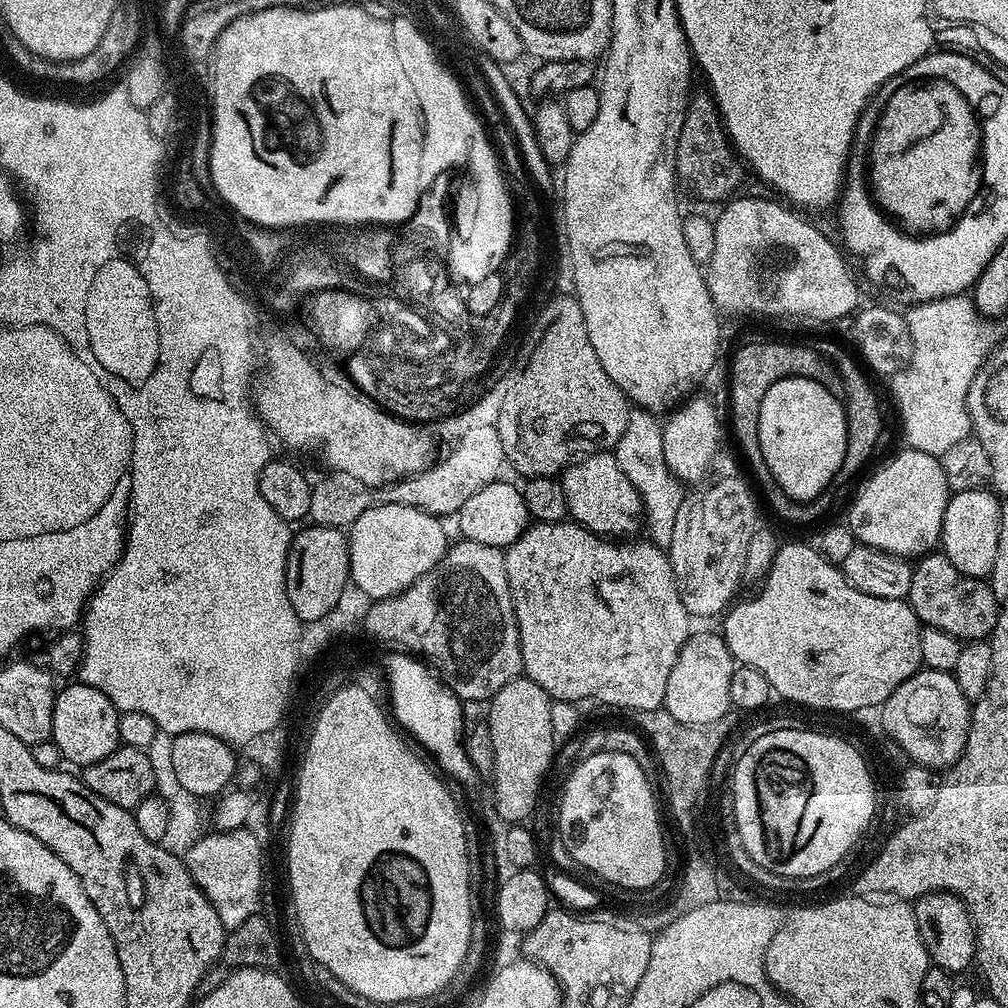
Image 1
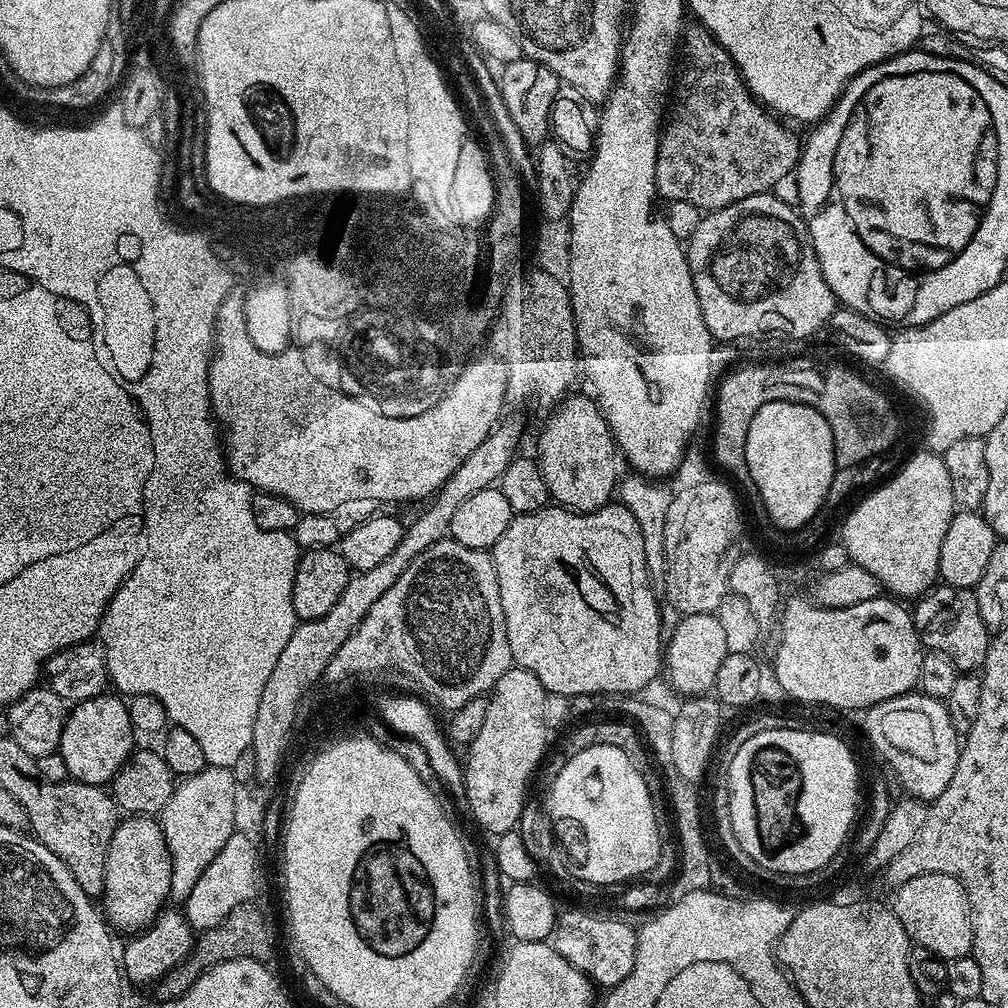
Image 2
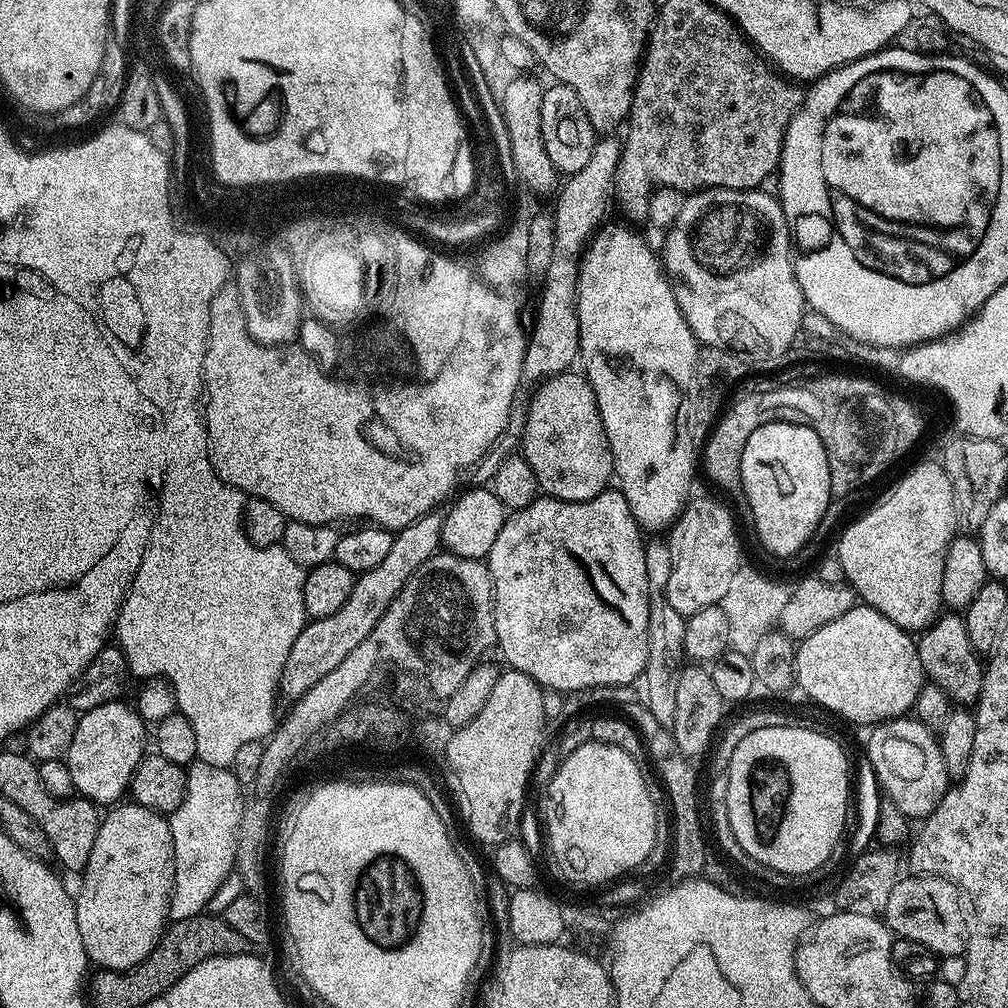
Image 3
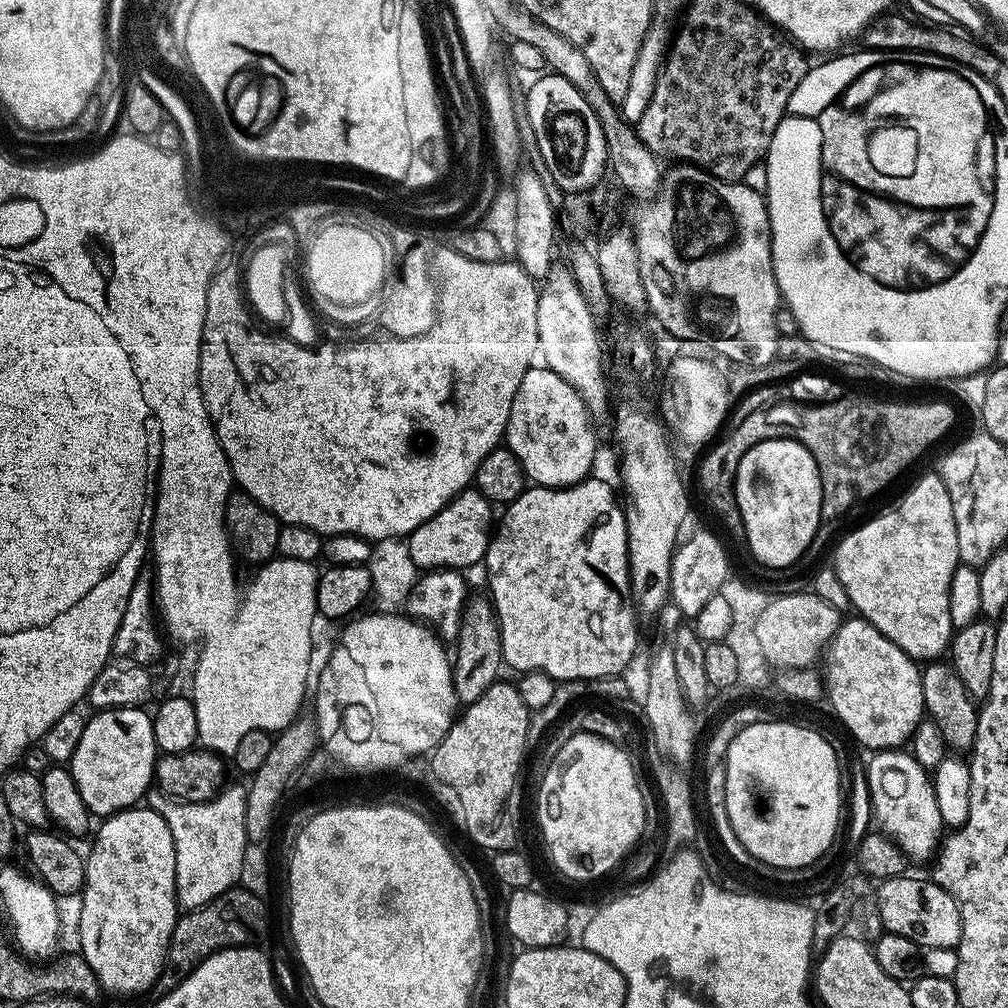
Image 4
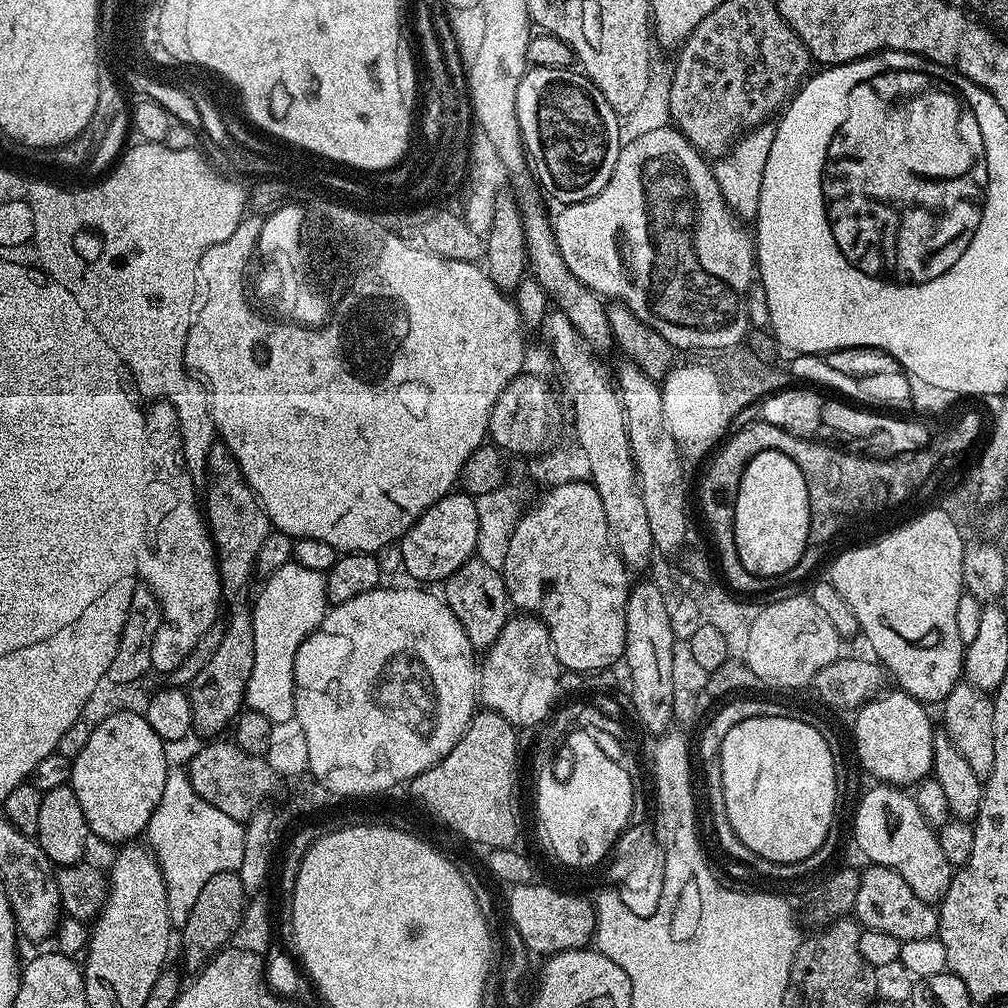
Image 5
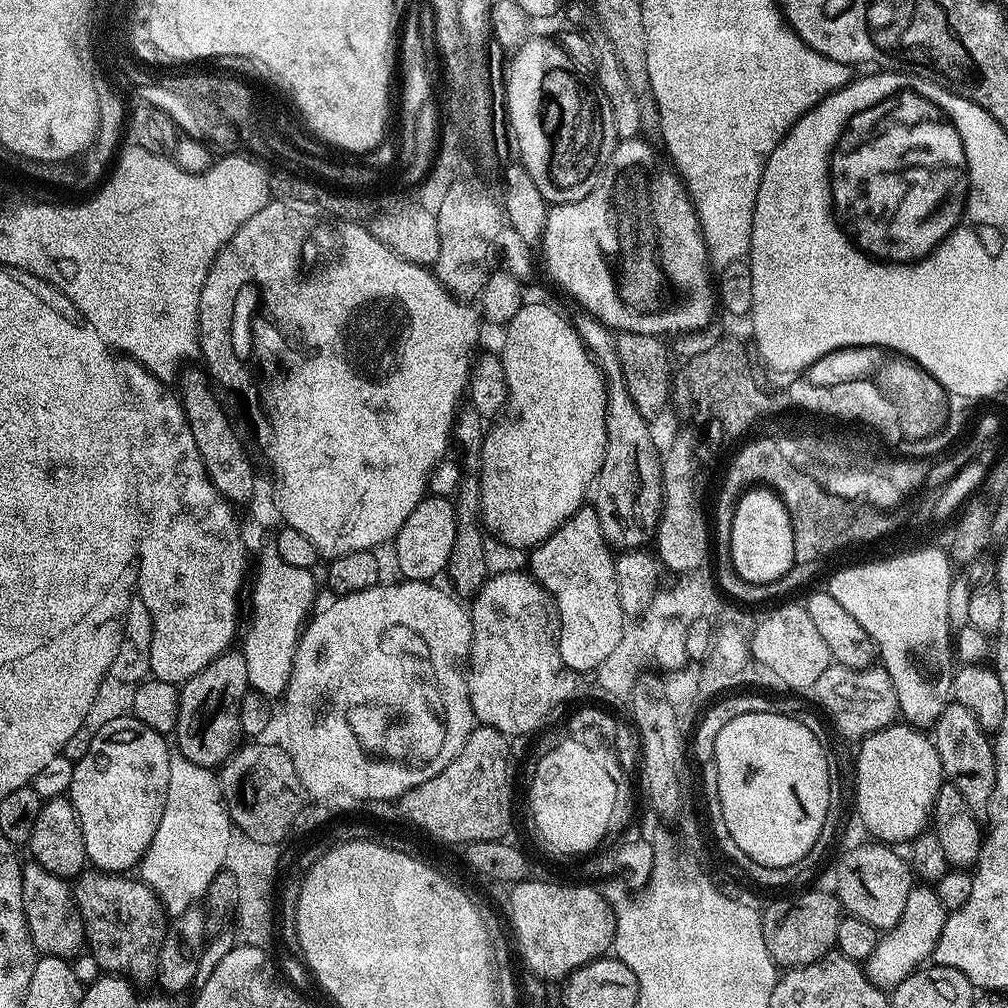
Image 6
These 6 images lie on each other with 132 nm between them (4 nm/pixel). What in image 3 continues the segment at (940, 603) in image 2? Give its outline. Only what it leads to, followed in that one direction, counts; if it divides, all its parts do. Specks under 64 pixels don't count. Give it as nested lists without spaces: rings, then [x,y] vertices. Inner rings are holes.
[[[941,615],[931,626],[919,633],[916,649],[925,677],[931,683],[938,685],[947,694],[953,705],[975,705],[976,701],[980,699],[980,691],[984,685],[985,665],[982,663],[981,657],[970,646],[963,615]]]

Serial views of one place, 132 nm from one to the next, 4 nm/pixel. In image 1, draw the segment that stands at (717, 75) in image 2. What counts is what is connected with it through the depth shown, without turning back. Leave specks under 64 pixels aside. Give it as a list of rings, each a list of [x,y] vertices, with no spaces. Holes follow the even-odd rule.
[[[693,95],[688,101],[688,113],[684,119],[684,125],[678,138],[676,147],[676,174],[681,185],[684,184],[700,200],[720,200],[727,201],[737,195],[736,187],[744,180],[746,165],[739,156],[736,149],[732,147],[728,133],[724,131],[724,123],[720,120],[720,114],[716,110],[716,102],[711,98]]]

